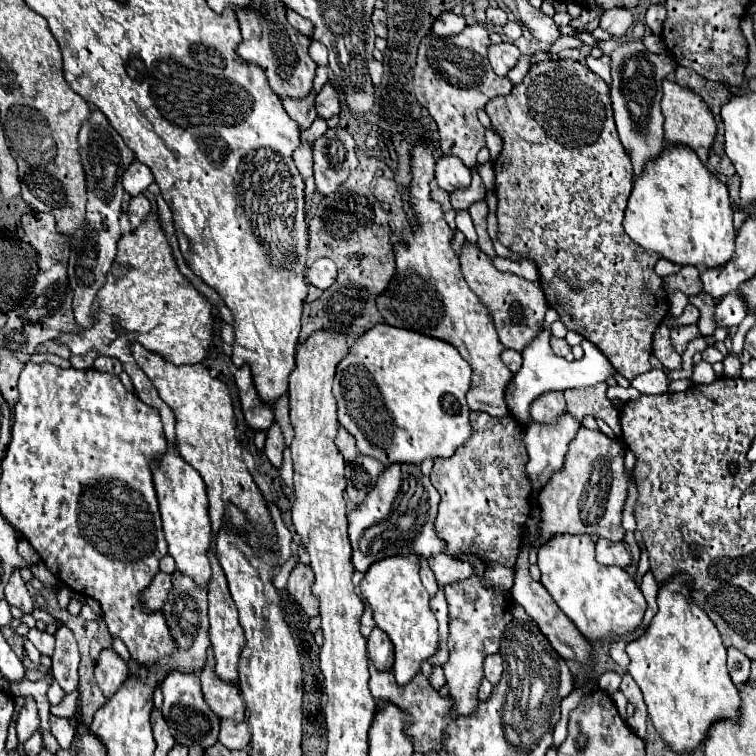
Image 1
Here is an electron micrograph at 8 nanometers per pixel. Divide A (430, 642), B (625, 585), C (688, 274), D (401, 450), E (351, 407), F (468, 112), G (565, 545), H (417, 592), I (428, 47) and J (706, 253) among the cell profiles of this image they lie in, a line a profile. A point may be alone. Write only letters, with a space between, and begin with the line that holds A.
A H
B G
C
D E
F I
J

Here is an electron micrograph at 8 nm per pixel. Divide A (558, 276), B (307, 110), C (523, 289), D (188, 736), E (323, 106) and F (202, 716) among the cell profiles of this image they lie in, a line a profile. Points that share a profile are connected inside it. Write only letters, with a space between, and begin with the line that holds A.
A
B
C
D F
E

